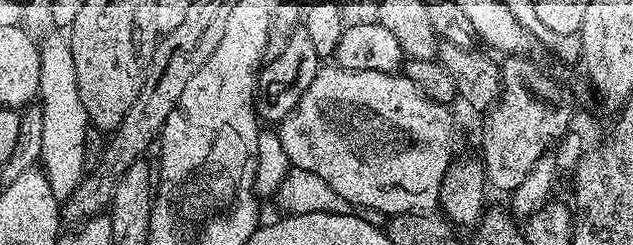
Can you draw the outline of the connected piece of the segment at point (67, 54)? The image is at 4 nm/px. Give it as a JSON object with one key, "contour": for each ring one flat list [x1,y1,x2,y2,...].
{"contour":[[46,35,40,39,42,60,40,61,40,106,43,109,44,135,40,160,52,191,59,201,70,198,70,194,83,182,85,167,85,133,88,128,86,110,80,101,80,89,76,85,76,69,72,61,69,42,58,35]]}

